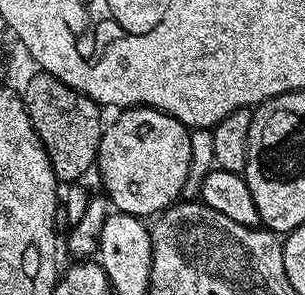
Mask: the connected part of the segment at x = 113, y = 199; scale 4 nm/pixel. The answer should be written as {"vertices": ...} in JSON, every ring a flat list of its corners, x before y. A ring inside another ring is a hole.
{"vertices":[[126,108,100,135,95,167,100,168,102,189,117,212,152,218,181,199,190,174,192,132,178,118,157,108]]}

